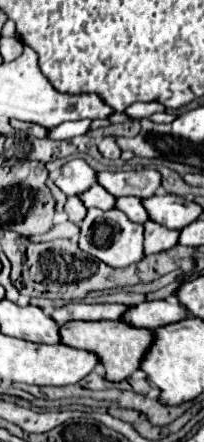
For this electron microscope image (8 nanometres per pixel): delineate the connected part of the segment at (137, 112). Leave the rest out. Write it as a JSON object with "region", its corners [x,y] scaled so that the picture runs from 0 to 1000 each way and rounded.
{"region":[[[652,231],[613,258],[642,267],[642,271],[691,271],[711,262],[740,262],[760,253],[799,253],[809,244],[789,235],[760,235],[760,231]]]}

